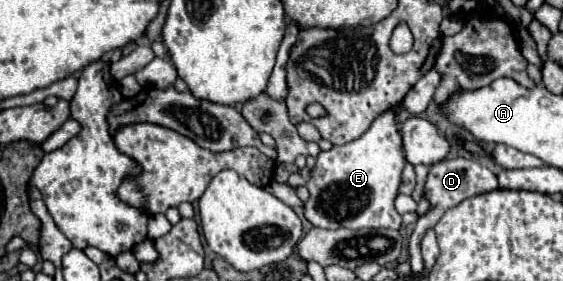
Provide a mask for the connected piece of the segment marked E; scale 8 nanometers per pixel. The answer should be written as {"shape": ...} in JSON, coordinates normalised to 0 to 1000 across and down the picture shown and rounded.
{"shape":[[[686,395],[668,416],[643,488],[568,537],[544,658],[551,680],[551,708],[540,730],[544,779],[572,815],[710,815],[714,772],[700,744],[700,708],[707,694],[718,587],[721,559],[703,402]]]}

